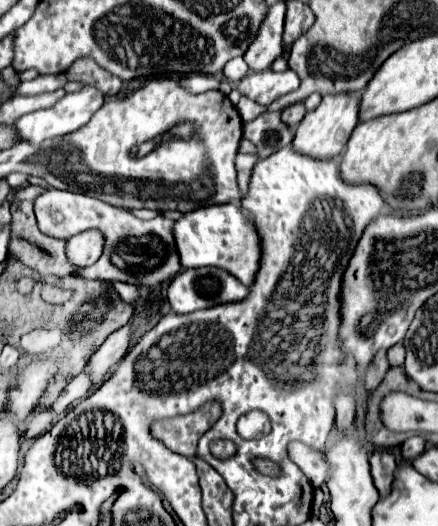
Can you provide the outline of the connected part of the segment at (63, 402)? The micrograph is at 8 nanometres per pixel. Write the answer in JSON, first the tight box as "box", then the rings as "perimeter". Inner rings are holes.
{"box":[50,370,94,416],"perimeter":[[[83,370],[67,384],[59,395],[58,400],[50,406],[52,412],[54,412],[54,416],[64,414],[74,402],[80,402],[80,400],[86,399],[93,389],[94,387],[90,382],[87,371]]]}

